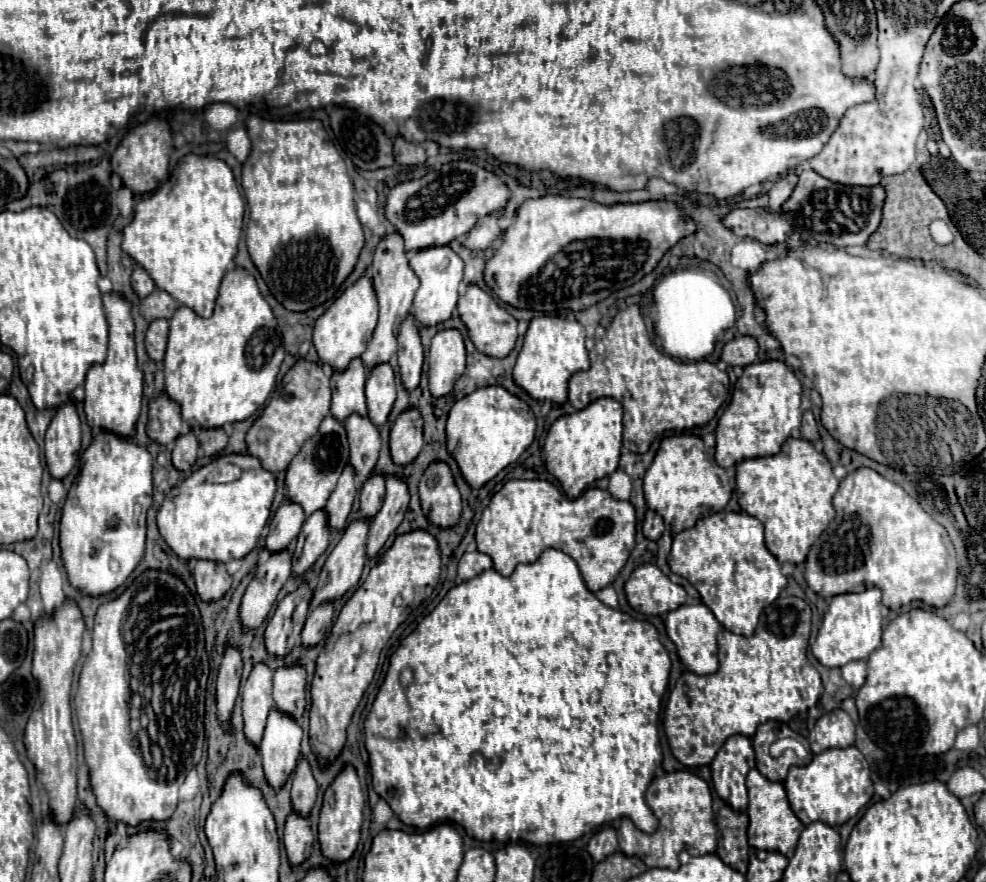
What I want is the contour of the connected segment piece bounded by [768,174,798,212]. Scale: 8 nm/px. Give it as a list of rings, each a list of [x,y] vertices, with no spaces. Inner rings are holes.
[[[788,174],[786,178],[778,180],[778,182],[768,190],[768,198],[770,198],[768,206],[770,206],[770,210],[776,210],[776,212],[780,210],[780,206],[790,198],[790,194],[792,194],[796,182],[798,182],[798,176],[796,176],[796,174]]]

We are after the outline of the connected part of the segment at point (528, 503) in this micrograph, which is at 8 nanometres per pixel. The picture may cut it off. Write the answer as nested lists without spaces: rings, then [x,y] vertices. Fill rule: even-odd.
[[[508,480],[500,492],[496,492],[482,512],[482,518],[476,526],[476,544],[478,550],[488,554],[494,560],[494,568],[502,576],[510,576],[518,562],[530,564],[536,562],[538,556],[546,548],[556,548],[566,552],[580,566],[582,578],[592,592],[598,592],[614,582],[618,572],[624,568],[636,536],[636,510],[626,500],[616,500],[608,490],[590,488],[580,498],[566,498],[552,482],[546,480]]]

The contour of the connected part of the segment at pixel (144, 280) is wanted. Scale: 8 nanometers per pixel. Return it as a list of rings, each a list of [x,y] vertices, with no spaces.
[[[136,266],[134,272],[132,272],[132,288],[136,290],[138,298],[144,300],[150,292],[156,290],[156,284],[154,284],[154,280],[148,276],[148,272],[142,266]]]

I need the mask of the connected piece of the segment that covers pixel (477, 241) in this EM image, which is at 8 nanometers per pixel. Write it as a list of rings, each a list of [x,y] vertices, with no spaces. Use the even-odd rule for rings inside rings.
[[[490,214],[490,216],[476,222],[476,226],[466,236],[464,246],[472,248],[472,250],[486,250],[496,240],[500,240],[502,234],[504,234],[504,228],[498,224],[498,218],[494,214]]]

